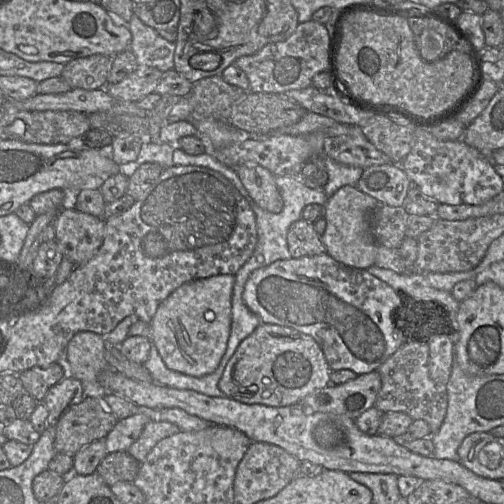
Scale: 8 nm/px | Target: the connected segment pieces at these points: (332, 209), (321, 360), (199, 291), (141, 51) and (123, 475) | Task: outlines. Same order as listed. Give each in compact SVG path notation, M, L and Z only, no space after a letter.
M342 186L328 197L324 206L326 229L321 236L326 253L335 260L351 267L367 269L375 265L377 246L374 241L370 219L379 202L355 186Z
M261 323L237 346L218 386L226 397L242 403L284 407L328 386L332 371L313 337L286 326Z
M219 274L189 281L159 304L151 320L151 342L169 369L201 377L218 367L226 351L231 330L234 281L233 274Z
M136 15L128 22L132 40L130 50L139 66L154 67L162 72L174 69L176 45L144 24Z
M112 452L99 463L96 474L107 484L133 482L141 463L127 452Z

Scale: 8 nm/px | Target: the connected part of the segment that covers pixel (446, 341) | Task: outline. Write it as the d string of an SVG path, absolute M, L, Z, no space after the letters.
M437 335L428 342L429 375L439 384L446 384L454 362L454 342L448 335Z

